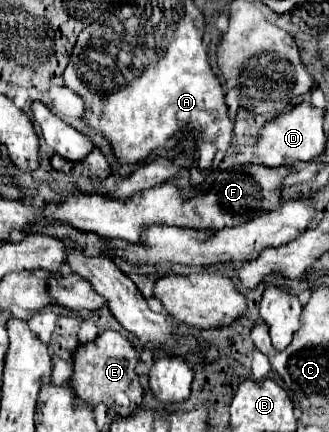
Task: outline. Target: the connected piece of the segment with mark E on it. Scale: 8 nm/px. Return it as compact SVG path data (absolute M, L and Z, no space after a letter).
M107 330L101 336L97 336L93 342L87 342L79 346L73 354L75 360L75 372L71 376L71 384L79 396L79 400L97 406L99 402L105 402L111 410L115 410L121 416L129 416L141 406L143 400L143 386L135 372L135 366L139 362L139 352L127 340L115 330Z

